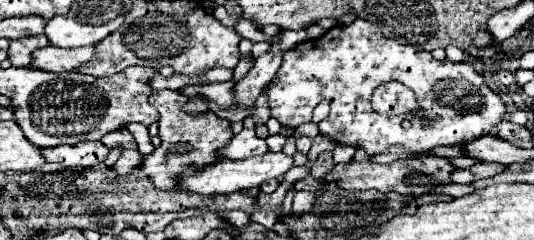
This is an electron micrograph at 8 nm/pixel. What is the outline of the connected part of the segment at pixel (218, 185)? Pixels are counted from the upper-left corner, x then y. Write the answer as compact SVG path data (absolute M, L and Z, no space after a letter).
M268 152L258 158L246 158L246 160L224 160L224 162L214 162L212 166L206 166L204 170L192 170L192 174L184 174L180 178L180 186L188 192L198 192L198 194L232 194L236 190L244 188L258 188L264 180L276 178L280 174L286 174L292 168L292 158L286 156L284 152Z

